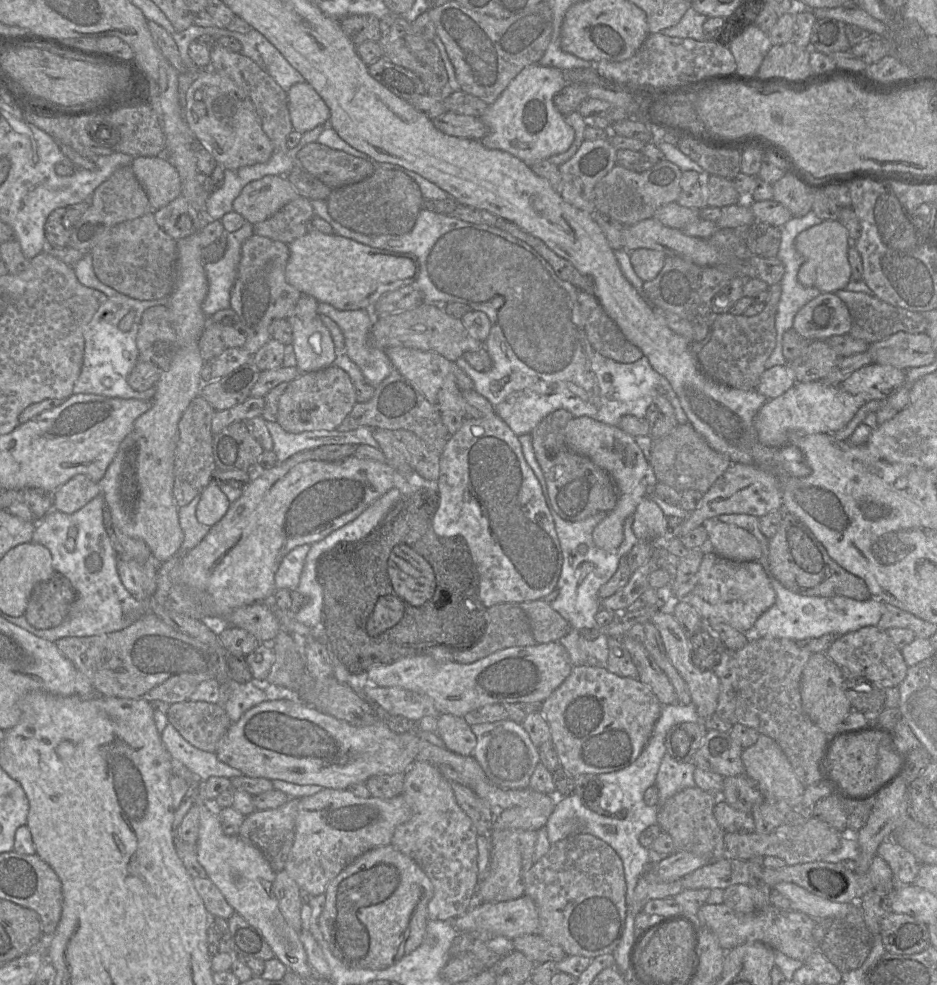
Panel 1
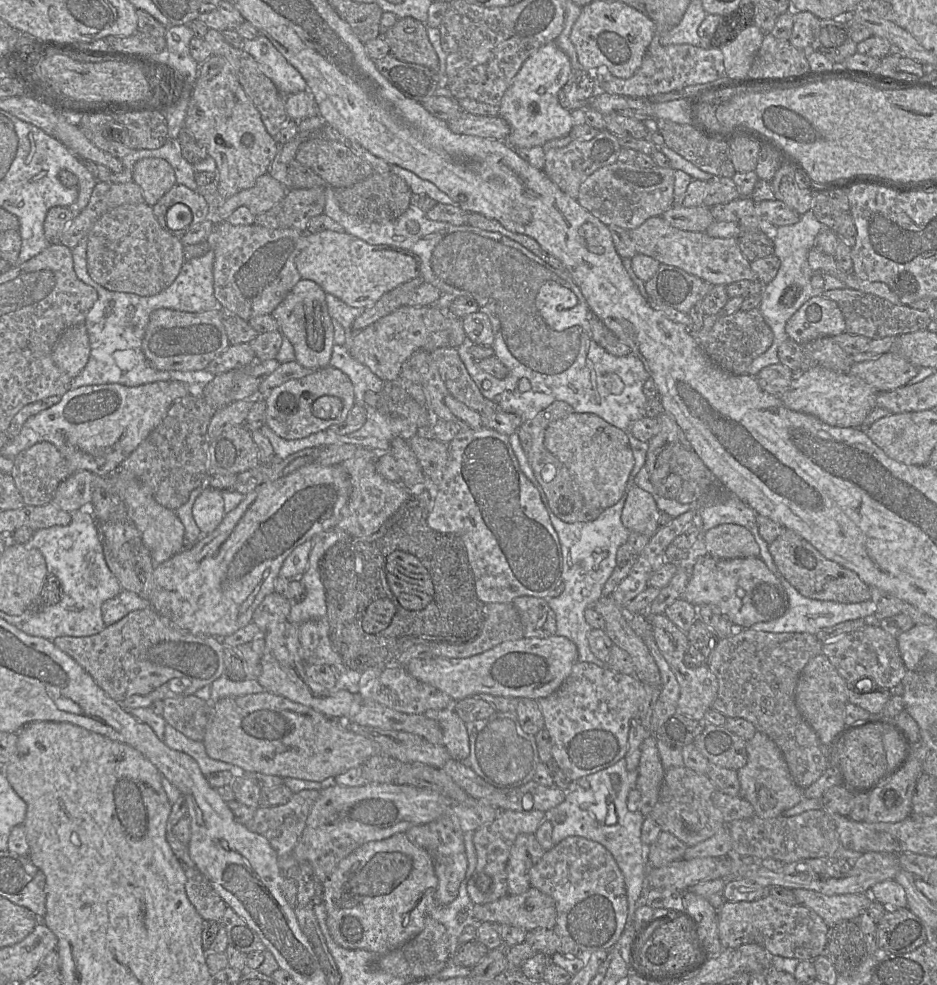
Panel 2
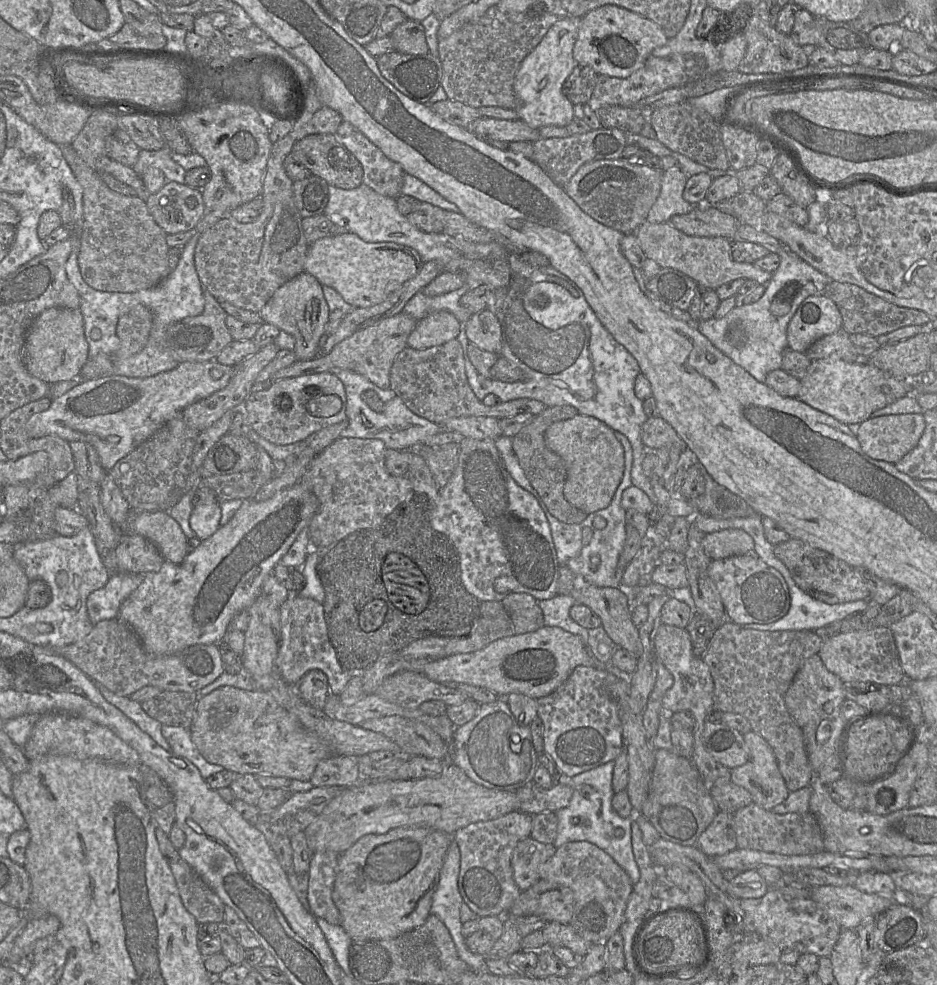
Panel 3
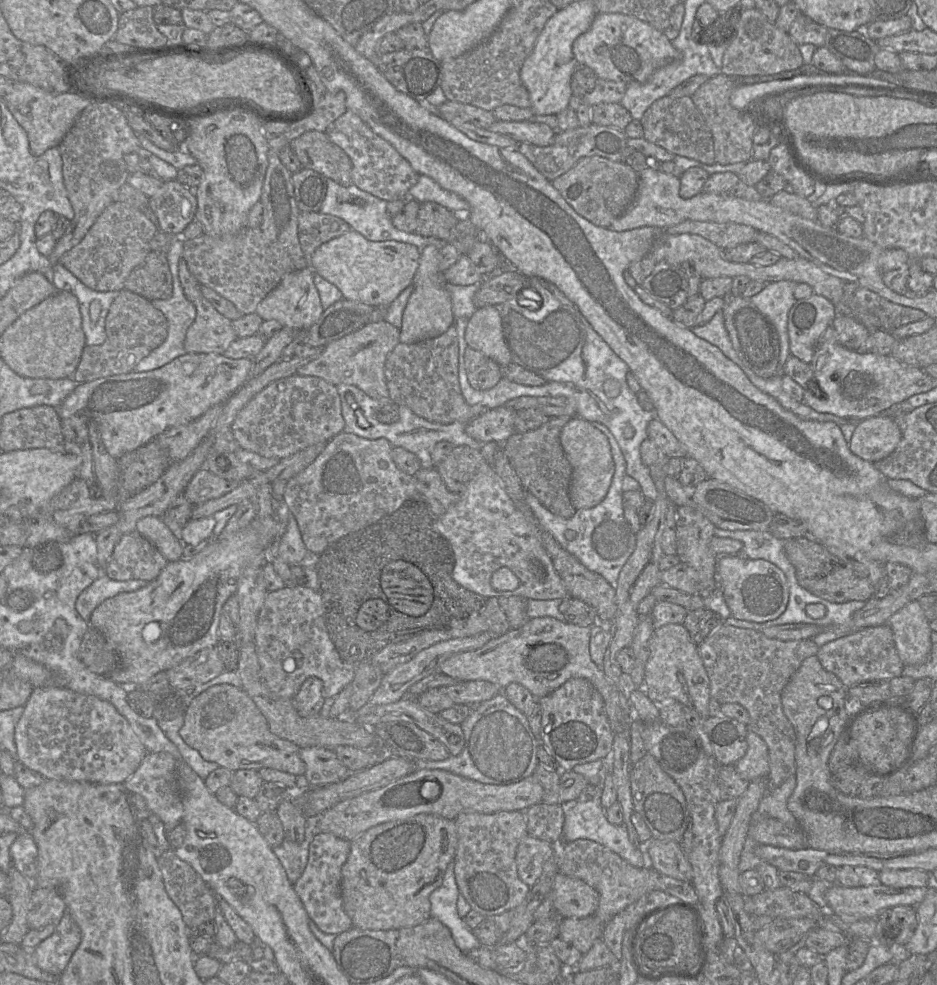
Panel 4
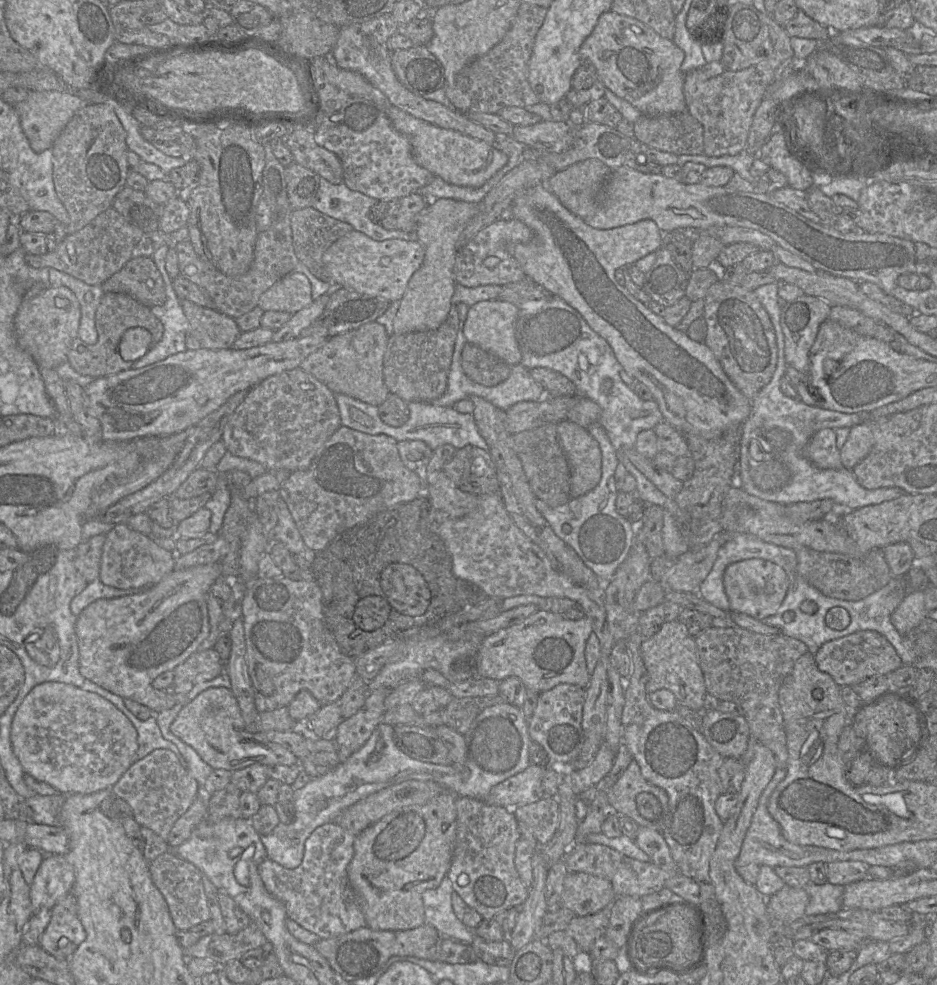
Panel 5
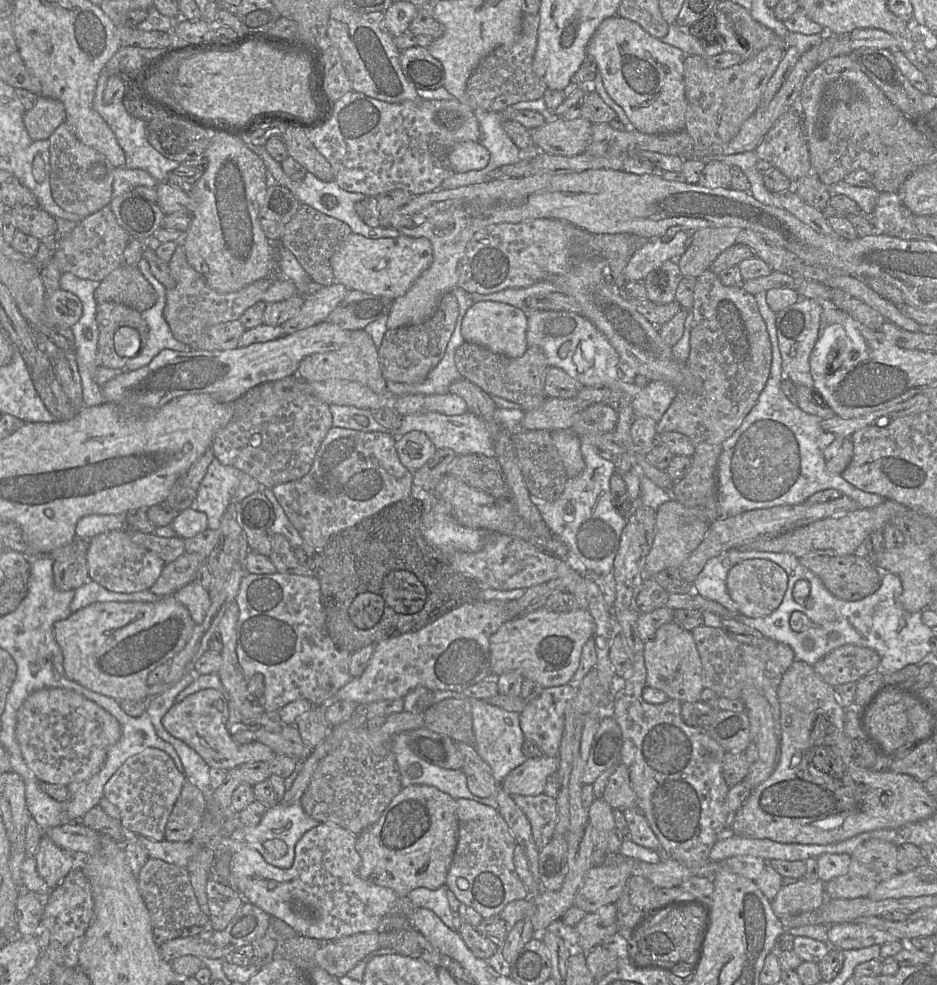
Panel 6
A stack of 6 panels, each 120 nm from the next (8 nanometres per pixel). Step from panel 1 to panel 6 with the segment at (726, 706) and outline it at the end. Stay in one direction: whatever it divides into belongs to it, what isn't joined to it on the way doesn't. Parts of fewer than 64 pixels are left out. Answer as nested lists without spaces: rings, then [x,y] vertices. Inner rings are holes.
[[[700,625],[694,628],[695,641],[703,667],[704,688],[713,690],[719,698],[741,699],[744,687],[760,690],[771,706],[777,736],[777,750],[781,740],[780,704],[778,687],[786,670],[795,660],[792,648],[784,643],[764,638],[758,645],[748,645],[729,637],[721,628]]]

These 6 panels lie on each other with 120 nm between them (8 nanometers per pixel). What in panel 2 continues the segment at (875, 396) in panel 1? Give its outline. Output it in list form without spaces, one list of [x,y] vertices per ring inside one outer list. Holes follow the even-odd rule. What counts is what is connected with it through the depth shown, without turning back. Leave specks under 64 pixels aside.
[[[889,351],[875,359],[854,363],[846,373],[865,381],[878,393],[882,393],[907,385],[918,371],[919,368],[903,356]]]

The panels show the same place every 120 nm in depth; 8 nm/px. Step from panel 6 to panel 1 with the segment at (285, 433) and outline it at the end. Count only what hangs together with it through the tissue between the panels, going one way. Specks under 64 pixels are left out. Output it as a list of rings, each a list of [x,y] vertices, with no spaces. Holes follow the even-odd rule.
[[[331,365],[325,369],[301,373],[288,383],[279,398],[276,422],[289,433],[336,430],[356,404],[356,390],[347,372]]]

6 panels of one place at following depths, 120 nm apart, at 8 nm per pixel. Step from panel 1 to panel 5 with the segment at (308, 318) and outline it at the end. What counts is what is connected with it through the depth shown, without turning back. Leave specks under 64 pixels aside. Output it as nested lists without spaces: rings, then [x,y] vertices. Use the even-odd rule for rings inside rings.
[[[293,271],[264,292],[258,306],[264,312],[283,311],[292,315],[312,304],[311,294],[308,278],[302,273]]]

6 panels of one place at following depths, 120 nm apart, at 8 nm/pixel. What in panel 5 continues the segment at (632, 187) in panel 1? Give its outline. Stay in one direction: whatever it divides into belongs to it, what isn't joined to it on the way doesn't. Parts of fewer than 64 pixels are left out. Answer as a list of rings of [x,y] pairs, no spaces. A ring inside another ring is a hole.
[[[591,158],[555,173],[546,185],[566,209],[582,219],[591,219],[611,173],[610,167]]]

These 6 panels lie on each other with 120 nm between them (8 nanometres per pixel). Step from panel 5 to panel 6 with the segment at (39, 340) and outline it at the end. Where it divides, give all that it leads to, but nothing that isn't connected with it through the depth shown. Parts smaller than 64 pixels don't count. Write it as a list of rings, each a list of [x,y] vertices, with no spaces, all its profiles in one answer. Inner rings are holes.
[[[58,289],[45,298],[46,320],[52,326],[71,328],[82,315],[82,303],[71,292]]]

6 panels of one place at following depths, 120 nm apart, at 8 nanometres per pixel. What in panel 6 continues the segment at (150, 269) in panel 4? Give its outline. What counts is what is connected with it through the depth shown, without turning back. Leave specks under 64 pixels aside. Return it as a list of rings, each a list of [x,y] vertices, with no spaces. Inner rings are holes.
[[[119,266],[94,291],[96,303],[117,302],[138,312],[151,308],[157,294],[137,266]]]

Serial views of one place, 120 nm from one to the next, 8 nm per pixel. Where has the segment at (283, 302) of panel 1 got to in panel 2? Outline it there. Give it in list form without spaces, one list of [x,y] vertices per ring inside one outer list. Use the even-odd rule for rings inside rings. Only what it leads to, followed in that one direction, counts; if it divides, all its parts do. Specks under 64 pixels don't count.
[[[216,221],[213,230],[213,286],[219,308],[228,309],[247,322],[256,316],[271,315],[302,279],[295,264],[302,235],[302,232],[292,228],[269,229],[256,224],[232,225],[228,221]]]

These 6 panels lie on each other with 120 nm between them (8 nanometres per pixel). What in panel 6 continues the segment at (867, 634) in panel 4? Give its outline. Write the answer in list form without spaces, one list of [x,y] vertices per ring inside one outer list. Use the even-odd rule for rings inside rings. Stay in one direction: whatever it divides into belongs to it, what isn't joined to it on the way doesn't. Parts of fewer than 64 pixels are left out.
[[[843,645],[813,665],[816,674],[832,687],[857,682],[880,666],[879,654],[869,648]]]

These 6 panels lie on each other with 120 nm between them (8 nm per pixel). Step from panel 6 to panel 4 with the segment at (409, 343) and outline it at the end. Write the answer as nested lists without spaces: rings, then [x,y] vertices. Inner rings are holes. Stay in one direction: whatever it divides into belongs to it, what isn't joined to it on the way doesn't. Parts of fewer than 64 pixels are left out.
[[[455,323],[442,335],[412,344],[399,342],[388,355],[385,363],[385,378],[389,397],[399,406],[409,408],[417,416],[435,423],[467,423],[486,411],[478,405],[470,406],[465,401],[458,377],[459,346]]]

